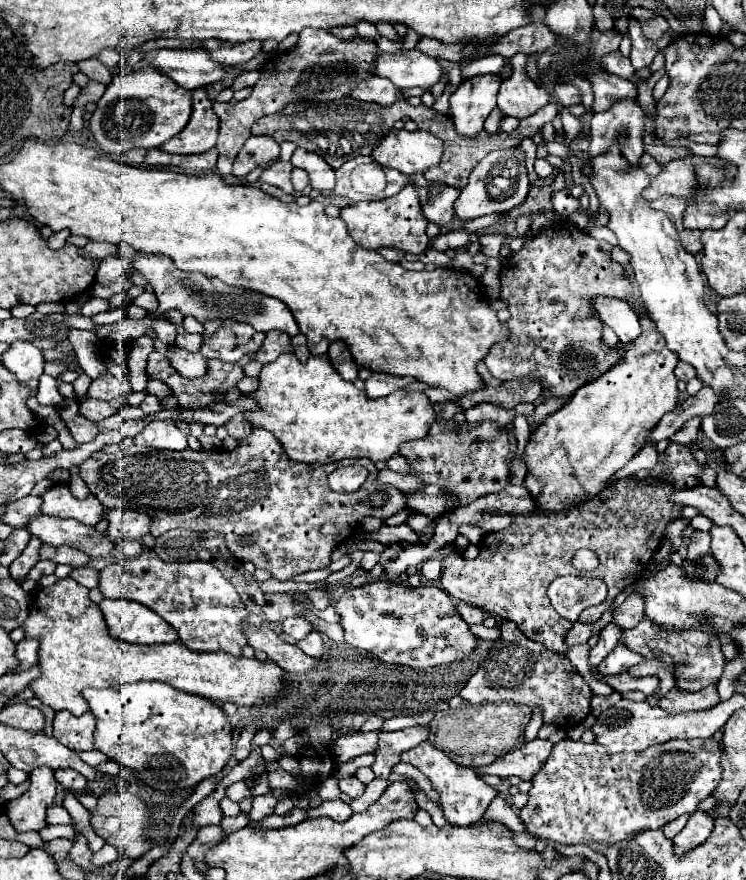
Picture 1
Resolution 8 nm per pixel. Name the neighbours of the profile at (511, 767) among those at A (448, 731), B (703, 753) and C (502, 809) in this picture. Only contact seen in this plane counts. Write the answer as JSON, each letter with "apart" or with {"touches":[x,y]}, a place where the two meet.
{"A":{"touches":[516,748]},"B":{"touches":[544,762]},"C":"apart"}

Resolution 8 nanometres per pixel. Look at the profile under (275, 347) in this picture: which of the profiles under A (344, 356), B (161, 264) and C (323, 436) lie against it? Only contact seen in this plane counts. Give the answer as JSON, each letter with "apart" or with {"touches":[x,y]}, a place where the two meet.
{"A":"apart","B":{"touches":[279,330]},"C":{"touches":[277,357]}}

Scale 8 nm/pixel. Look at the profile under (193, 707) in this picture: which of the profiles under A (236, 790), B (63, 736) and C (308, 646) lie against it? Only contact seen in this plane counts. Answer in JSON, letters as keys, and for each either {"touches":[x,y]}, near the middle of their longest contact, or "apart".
{"A":"apart","B":{"touches":[94,726]},"C":"apart"}

